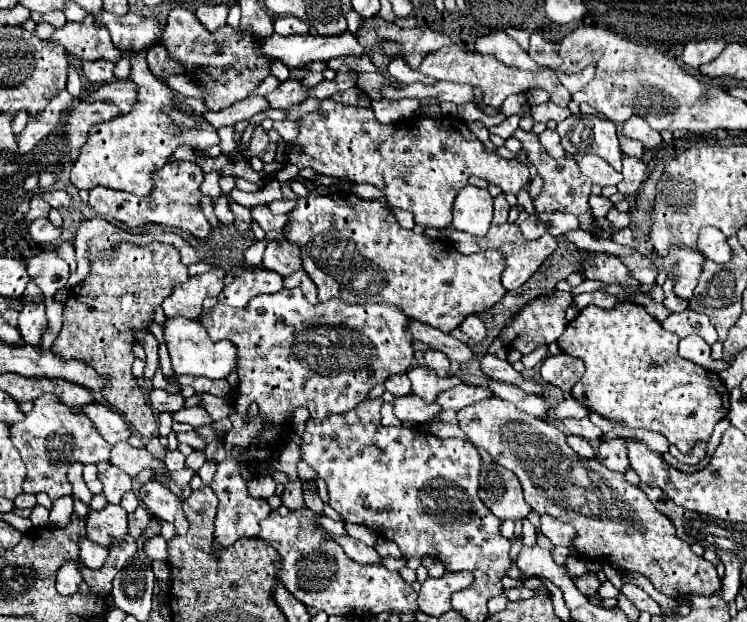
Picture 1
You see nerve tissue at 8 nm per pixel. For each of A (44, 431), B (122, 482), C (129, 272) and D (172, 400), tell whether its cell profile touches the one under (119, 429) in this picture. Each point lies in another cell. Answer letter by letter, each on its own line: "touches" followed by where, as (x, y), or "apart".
A: touches (94, 425)
B: apart
C: touches (120, 415)
D: apart

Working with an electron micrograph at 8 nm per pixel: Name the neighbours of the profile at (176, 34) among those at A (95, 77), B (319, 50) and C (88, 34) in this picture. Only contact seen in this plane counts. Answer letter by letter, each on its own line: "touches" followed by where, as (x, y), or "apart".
A: apart
B: touches (262, 52)
C: apart

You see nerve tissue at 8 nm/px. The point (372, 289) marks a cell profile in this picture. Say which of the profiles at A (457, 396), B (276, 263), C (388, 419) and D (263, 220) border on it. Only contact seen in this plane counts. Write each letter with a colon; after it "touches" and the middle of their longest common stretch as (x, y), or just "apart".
A: apart
B: touches (297, 248)
C: apart
D: touches (287, 221)

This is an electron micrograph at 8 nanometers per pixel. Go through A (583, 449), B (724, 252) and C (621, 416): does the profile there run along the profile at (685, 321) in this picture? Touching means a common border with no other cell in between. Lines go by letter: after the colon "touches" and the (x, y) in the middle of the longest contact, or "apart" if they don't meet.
A: apart
B: apart
C: touches (669, 331)

